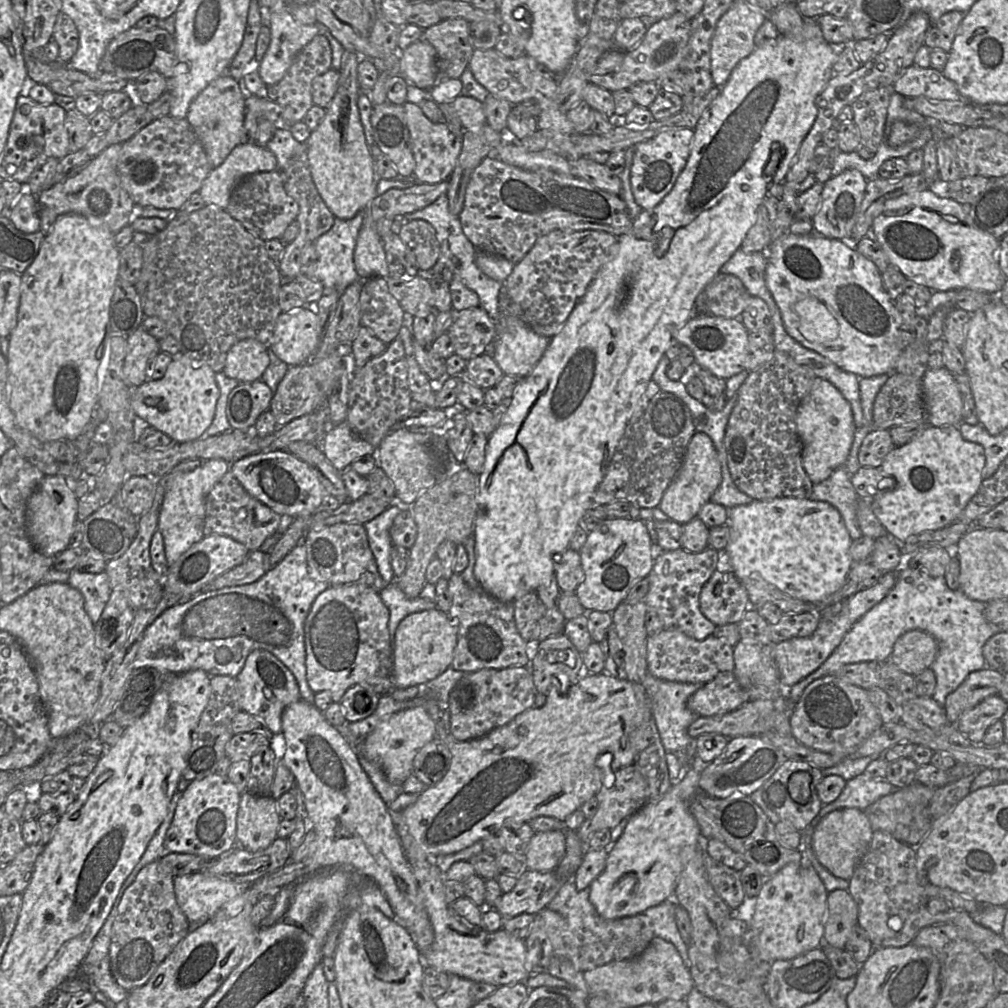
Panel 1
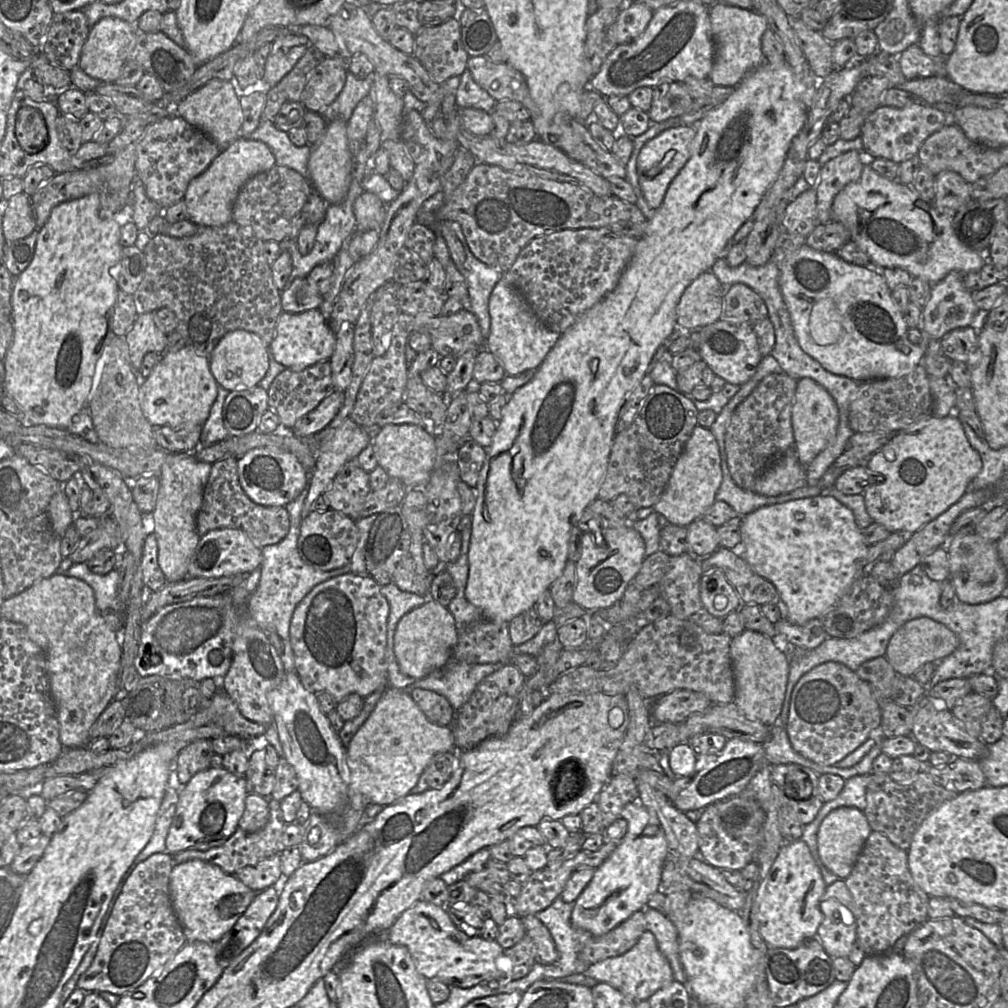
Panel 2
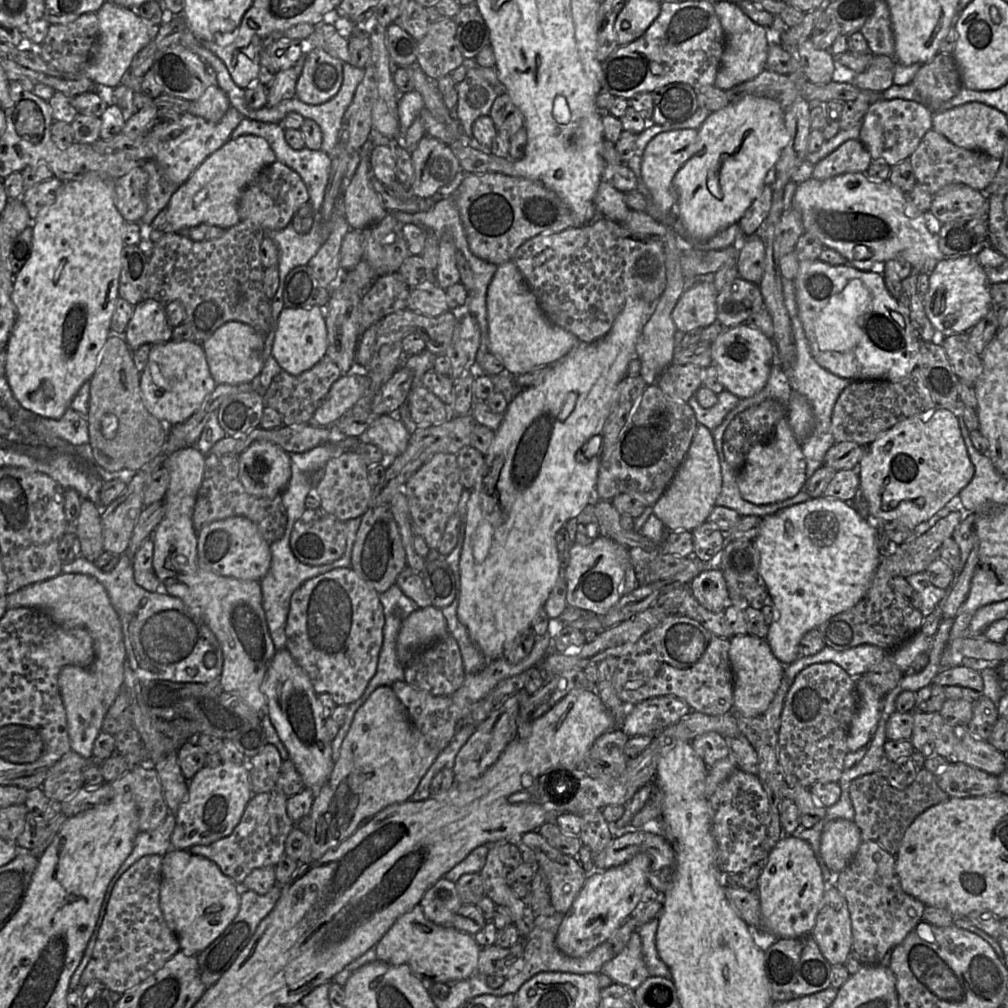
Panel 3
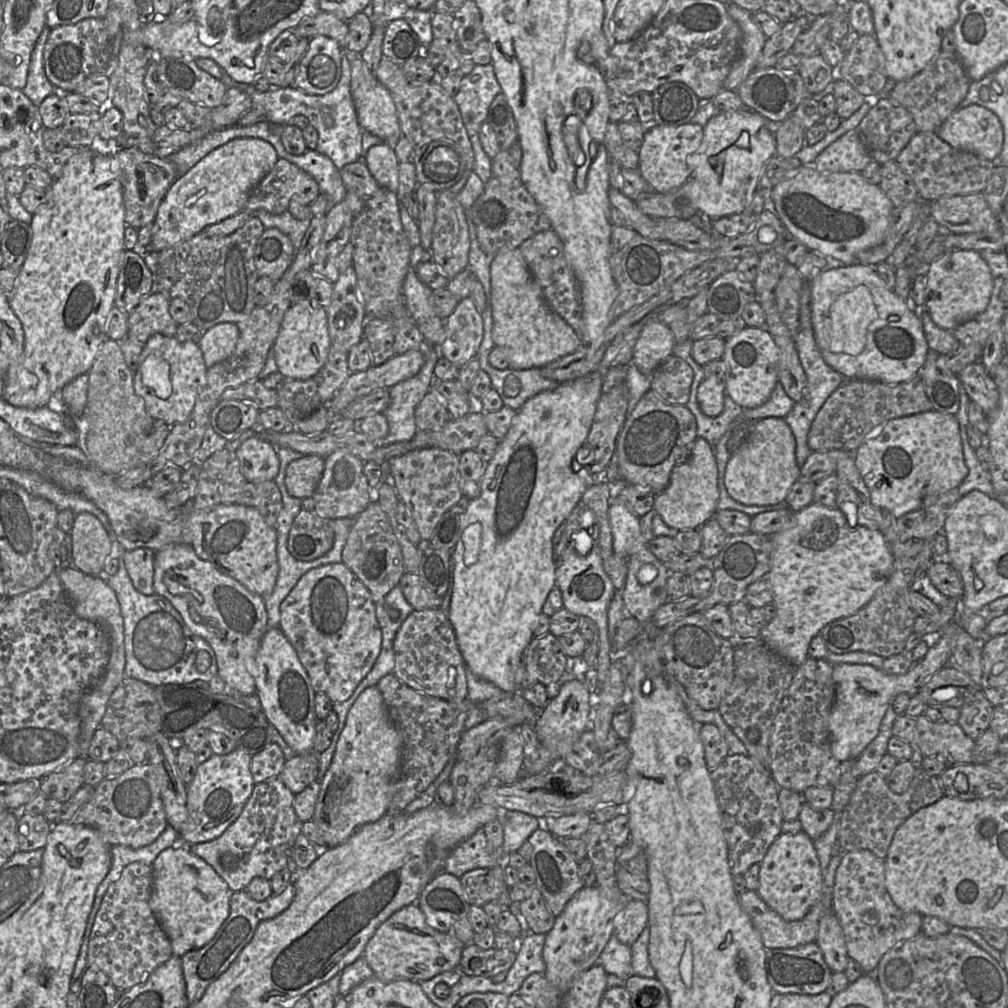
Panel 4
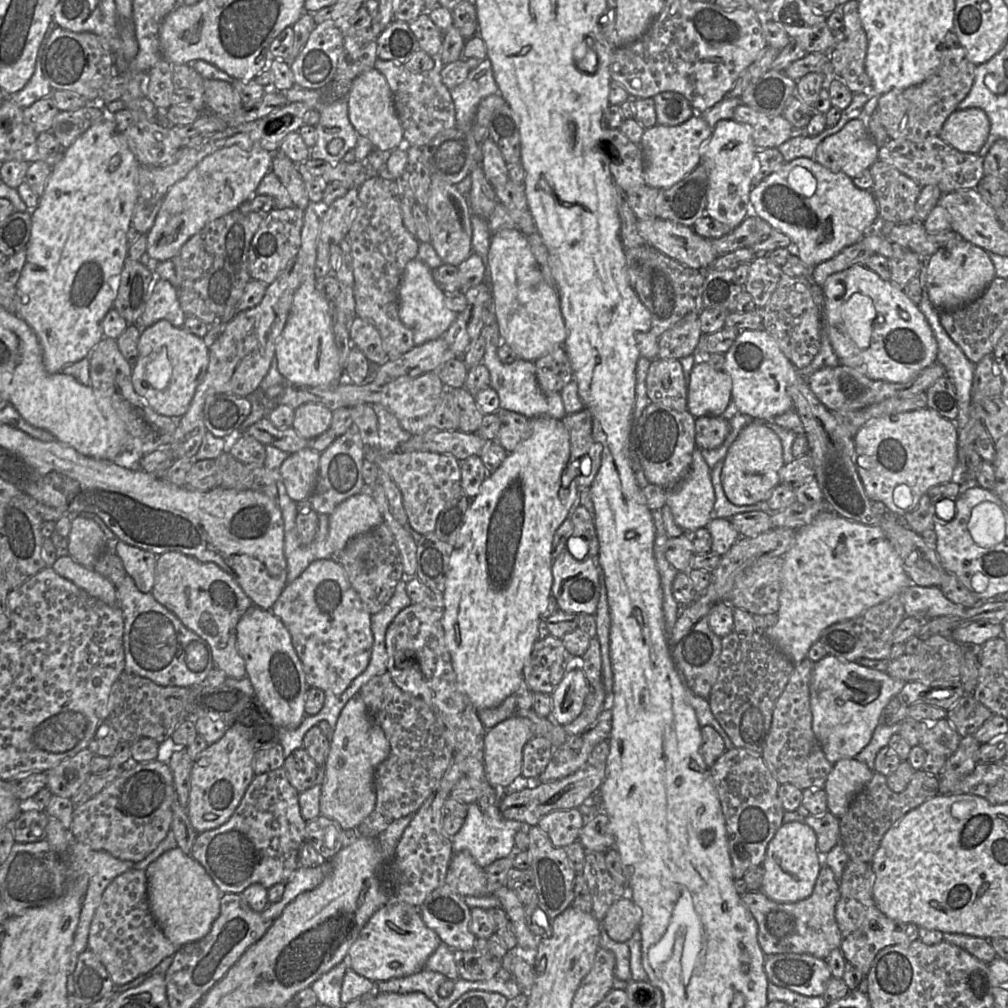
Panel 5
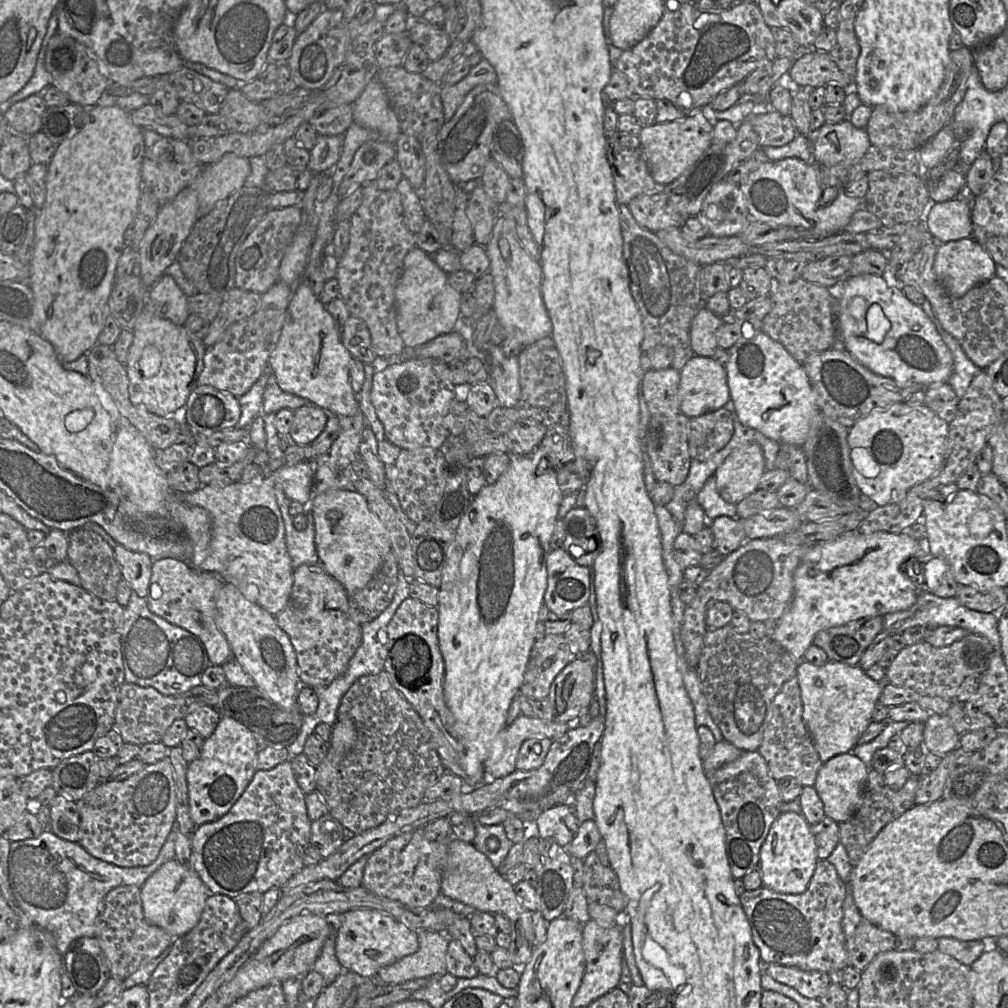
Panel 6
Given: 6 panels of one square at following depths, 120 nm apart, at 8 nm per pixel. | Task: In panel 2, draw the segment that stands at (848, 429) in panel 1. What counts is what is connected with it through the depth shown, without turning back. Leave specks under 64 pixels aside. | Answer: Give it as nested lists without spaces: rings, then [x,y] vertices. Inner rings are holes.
[[[811,378],[798,380],[792,407],[792,427],[796,453],[803,466],[807,467],[820,452],[834,442],[838,425],[839,409],[830,393]]]

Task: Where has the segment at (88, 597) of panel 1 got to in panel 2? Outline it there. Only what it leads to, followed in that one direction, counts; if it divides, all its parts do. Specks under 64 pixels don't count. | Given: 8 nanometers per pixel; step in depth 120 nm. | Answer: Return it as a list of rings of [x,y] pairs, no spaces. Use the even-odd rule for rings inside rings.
[[[74,563],[65,574],[83,580],[93,589],[100,615],[114,631],[121,633],[125,614],[124,606],[118,597],[118,569],[115,568],[106,575],[99,575],[91,572],[86,563]]]

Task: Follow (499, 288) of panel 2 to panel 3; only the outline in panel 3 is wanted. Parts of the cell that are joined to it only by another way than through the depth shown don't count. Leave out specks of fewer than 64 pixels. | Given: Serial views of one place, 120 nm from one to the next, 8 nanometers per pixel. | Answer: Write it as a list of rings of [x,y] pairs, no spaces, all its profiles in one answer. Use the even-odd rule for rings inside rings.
[[[513,260],[500,264],[489,284],[487,319],[489,352],[499,357],[505,369],[514,376],[553,365],[580,342],[574,334],[546,317]]]

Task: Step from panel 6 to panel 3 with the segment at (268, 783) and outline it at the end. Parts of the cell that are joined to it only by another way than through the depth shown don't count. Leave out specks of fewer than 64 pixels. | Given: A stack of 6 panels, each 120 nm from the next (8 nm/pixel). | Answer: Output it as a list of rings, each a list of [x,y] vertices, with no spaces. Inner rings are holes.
[[[277,787],[268,792],[253,794],[240,822],[229,836],[209,845],[194,845],[188,851],[212,860],[223,874],[240,886],[252,870],[276,866],[285,855],[286,838],[295,826],[287,814],[287,799],[288,796]]]

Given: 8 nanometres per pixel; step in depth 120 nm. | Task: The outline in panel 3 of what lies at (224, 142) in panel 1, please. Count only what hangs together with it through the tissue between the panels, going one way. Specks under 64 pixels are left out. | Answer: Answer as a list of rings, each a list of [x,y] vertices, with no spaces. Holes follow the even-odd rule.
[[[209,86],[197,100],[192,101],[189,113],[217,123],[231,107],[227,94],[218,86]]]

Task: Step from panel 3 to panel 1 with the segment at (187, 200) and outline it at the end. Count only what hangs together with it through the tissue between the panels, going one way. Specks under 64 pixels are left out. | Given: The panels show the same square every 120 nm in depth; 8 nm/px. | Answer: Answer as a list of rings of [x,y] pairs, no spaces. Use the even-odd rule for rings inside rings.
[[[241,143],[221,165],[211,170],[199,193],[205,205],[214,204],[226,209],[233,190],[244,177],[257,172],[276,170],[277,159],[266,146]]]

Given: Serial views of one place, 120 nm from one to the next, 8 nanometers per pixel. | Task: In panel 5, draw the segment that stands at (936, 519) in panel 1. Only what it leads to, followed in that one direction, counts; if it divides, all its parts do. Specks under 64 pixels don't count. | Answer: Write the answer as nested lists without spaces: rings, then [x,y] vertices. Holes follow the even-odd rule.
[[[929,407],[872,419],[853,439],[853,462],[868,498],[884,503],[892,512],[899,515],[913,511],[929,488],[951,482],[958,464],[956,423]]]

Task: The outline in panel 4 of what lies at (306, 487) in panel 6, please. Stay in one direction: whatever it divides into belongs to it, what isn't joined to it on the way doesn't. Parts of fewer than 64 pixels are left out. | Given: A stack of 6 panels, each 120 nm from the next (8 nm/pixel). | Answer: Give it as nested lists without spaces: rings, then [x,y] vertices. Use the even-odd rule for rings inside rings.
[[[309,454],[288,464],[284,481],[292,497],[302,500],[313,496],[325,468],[324,460]]]

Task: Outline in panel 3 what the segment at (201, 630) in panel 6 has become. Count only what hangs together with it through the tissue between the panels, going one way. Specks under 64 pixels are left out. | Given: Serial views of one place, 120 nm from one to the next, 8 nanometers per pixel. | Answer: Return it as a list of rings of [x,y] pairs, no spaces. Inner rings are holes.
[[[195,445],[179,449],[166,457],[163,467],[170,474],[170,484],[165,494],[165,516],[152,534],[154,542],[153,568],[161,583],[159,592],[179,598],[199,615],[219,641],[223,653],[220,682],[225,692],[237,693],[255,712],[266,710],[267,700],[260,686],[276,653],[262,606],[262,591],[258,581],[243,581],[225,577],[203,569],[197,554],[197,532],[193,526],[193,513],[204,475],[205,457]]]

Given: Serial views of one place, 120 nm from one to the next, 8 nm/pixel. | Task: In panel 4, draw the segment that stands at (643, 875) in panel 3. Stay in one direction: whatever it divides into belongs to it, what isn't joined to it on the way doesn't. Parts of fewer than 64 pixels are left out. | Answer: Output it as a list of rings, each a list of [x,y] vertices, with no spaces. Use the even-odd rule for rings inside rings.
[[[614,886],[583,887],[566,904],[562,913],[555,918],[552,929],[546,934],[542,957],[546,964],[544,977],[560,994],[564,994],[573,980],[582,972],[596,964],[598,957],[614,932],[615,917],[623,910],[629,898]]]

